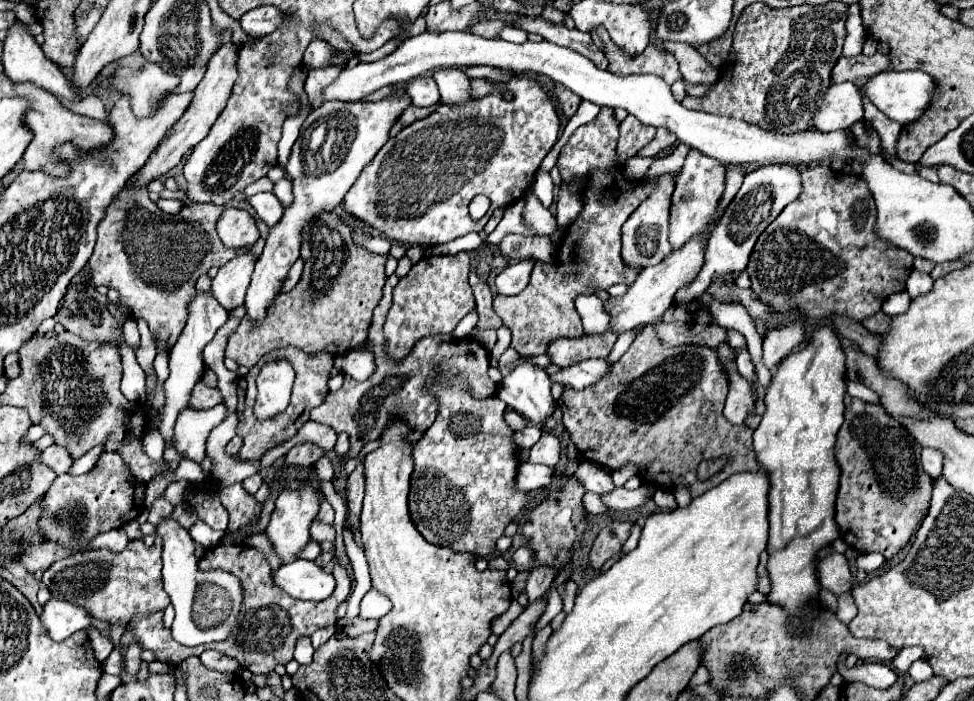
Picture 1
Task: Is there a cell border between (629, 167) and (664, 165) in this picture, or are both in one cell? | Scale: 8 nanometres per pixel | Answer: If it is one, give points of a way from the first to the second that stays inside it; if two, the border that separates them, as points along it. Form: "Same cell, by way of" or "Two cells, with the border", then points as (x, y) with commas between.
Two cells, with the border (643, 181), (648, 169), (658, 159)

